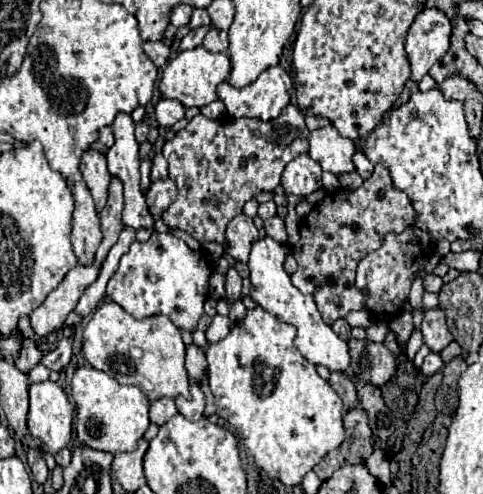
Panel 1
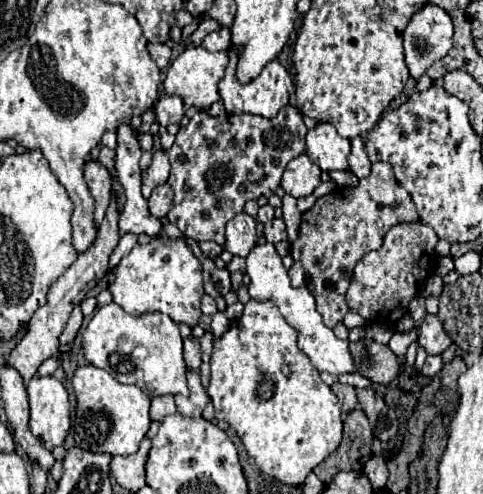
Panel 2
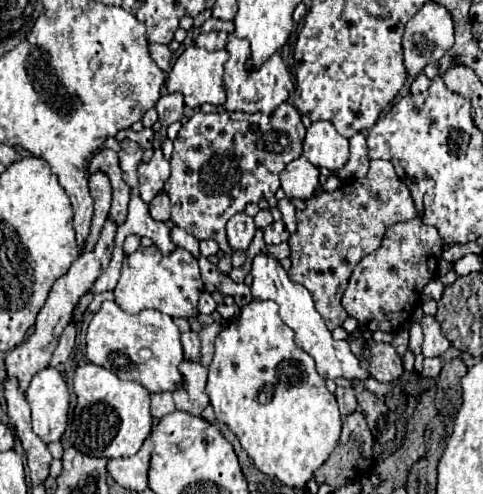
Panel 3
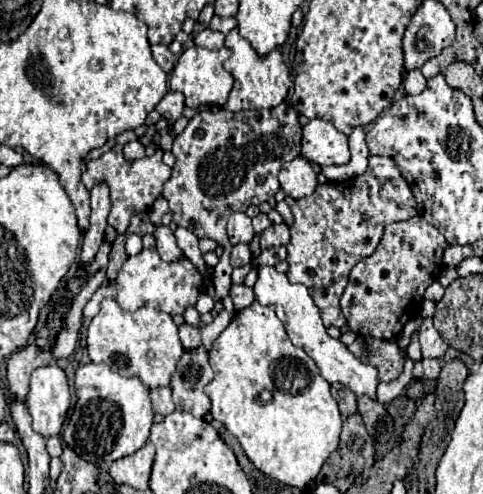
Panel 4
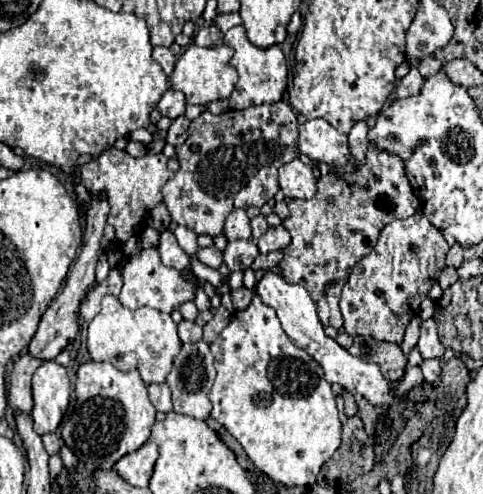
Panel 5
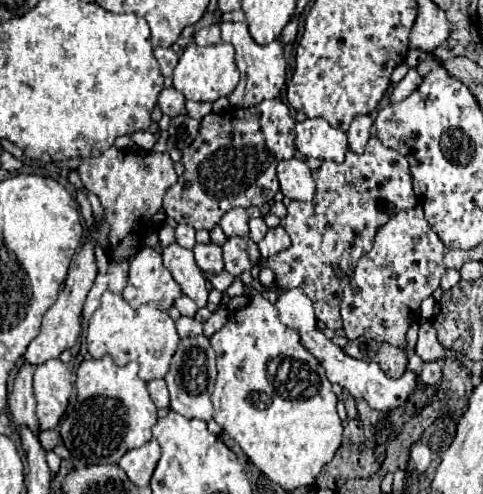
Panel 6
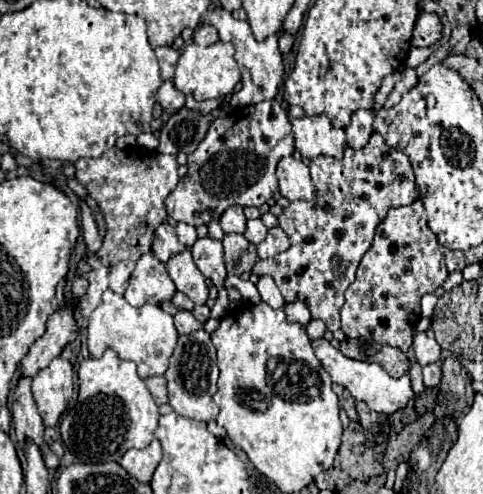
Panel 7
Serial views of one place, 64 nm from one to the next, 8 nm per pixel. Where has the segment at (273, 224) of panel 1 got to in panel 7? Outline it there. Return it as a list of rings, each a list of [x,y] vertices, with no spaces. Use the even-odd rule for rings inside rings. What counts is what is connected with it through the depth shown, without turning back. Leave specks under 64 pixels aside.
[[[270,228],[268,236],[258,244],[258,256],[270,258],[270,256],[276,256],[288,248],[290,248],[290,240],[284,234],[284,230],[282,228]]]

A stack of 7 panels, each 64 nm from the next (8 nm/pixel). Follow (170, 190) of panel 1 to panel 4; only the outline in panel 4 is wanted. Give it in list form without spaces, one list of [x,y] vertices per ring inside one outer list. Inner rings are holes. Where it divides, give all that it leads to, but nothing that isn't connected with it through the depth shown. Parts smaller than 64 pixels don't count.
[[[160,196],[160,198],[150,206],[148,214],[150,214],[150,220],[152,220],[154,224],[164,224],[164,226],[168,226],[170,220],[172,220],[172,214],[170,214],[170,208],[168,208],[168,202],[166,202],[164,196]]]

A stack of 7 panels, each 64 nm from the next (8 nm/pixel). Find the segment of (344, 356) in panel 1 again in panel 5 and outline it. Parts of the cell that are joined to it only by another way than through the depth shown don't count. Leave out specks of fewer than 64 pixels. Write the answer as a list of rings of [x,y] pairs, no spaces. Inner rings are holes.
[[[266,270],[264,276],[260,278],[258,286],[256,286],[256,292],[258,292],[260,300],[262,300],[266,306],[272,306],[272,308],[276,310],[278,320],[282,322],[282,328],[284,328],[284,332],[290,336],[290,340],[292,340],[298,348],[306,350],[306,352],[322,366],[324,378],[326,378],[330,384],[336,382],[336,384],[340,384],[342,388],[346,388],[348,392],[352,392],[352,394],[358,392],[358,394],[364,396],[370,404],[376,404],[376,406],[384,406],[384,404],[386,404],[386,406],[390,406],[390,404],[394,404],[396,400],[400,400],[408,390],[412,390],[414,386],[418,386],[418,384],[424,382],[424,376],[422,376],[420,366],[410,366],[410,368],[406,370],[406,376],[404,376],[400,382],[396,382],[396,384],[398,384],[398,386],[396,386],[396,388],[398,388],[398,394],[396,394],[396,396],[390,396],[388,390],[390,390],[392,382],[386,382],[386,380],[384,380],[384,376],[380,374],[380,368],[378,368],[376,364],[370,364],[370,362],[364,362],[364,360],[352,356],[352,354],[350,354],[346,348],[342,348],[334,338],[328,338],[328,336],[324,334],[324,326],[322,326],[322,322],[318,320],[318,314],[316,314],[316,304],[312,302],[310,294],[306,292],[304,286],[288,284],[280,274]]]

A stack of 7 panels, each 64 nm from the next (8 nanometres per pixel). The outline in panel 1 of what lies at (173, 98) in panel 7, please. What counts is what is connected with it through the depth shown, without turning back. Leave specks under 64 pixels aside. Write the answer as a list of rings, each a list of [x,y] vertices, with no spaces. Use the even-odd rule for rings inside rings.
[[[162,98],[158,104],[156,104],[156,120],[162,128],[170,128],[174,126],[176,122],[180,122],[184,118],[184,106],[178,102],[178,100],[168,100],[168,98]]]

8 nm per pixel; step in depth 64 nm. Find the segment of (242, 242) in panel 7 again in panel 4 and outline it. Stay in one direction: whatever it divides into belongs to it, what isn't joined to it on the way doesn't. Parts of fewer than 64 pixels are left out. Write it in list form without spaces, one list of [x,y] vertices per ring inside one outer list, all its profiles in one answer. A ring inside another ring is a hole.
[[[238,244],[238,246],[234,246],[232,248],[232,256],[230,256],[230,264],[234,266],[234,268],[238,268],[238,266],[244,266],[244,264],[248,264],[250,262],[250,246],[248,244]]]

